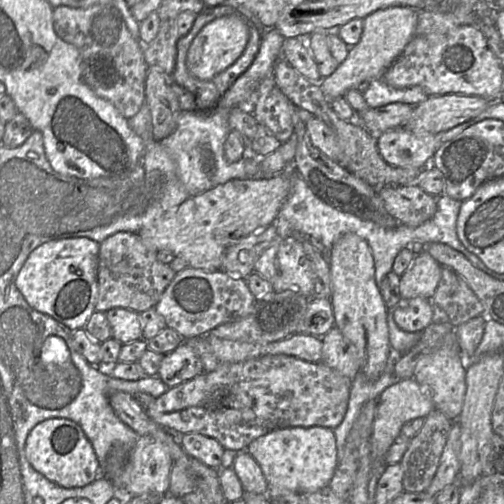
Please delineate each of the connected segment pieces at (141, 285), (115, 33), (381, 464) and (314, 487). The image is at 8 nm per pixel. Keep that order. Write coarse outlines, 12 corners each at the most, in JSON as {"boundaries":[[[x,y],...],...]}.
{"boundaries":[[[138,233],[99,244],[95,311],[154,307],[175,275]],[[107,4],[53,10],[82,80],[126,119],[145,102],[144,45]],[[413,378],[380,394],[370,437],[373,468],[403,425],[426,418],[435,406]],[[287,427],[246,451],[270,488],[308,494],[339,463],[334,430]]]}

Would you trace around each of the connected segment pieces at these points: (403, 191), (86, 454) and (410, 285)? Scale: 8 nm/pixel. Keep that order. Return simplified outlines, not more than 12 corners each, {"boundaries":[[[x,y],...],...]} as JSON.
{"boundaries":[[[419,186],[378,188],[399,224],[417,227],[437,210]],[[66,418],[38,423],[25,456],[64,488],[101,475],[90,441]],[[426,251],[400,279],[402,300],[431,299],[442,266]]]}

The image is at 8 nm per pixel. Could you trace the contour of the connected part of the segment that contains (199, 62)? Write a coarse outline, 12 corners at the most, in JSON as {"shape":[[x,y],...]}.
{"shape":[[239,14],[208,23],[194,38],[188,71],[211,81],[245,50]]}

